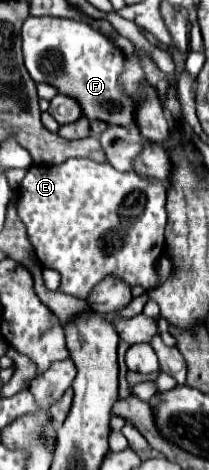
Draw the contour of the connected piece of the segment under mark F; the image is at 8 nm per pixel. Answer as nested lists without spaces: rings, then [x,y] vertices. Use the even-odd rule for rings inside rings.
[[[28,17],[22,27],[22,51],[30,77],[36,83],[48,83],[58,93],[78,101],[82,113],[90,121],[104,121],[108,125],[128,127],[136,123],[136,111],[144,93],[126,93],[120,75],[126,67],[124,53],[96,29],[68,19],[56,17]]]

